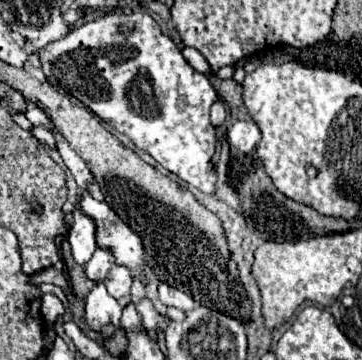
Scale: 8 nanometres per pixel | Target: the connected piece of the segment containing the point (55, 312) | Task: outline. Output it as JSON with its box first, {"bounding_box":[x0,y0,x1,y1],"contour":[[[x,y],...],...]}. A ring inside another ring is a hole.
{"bounding_box":[41,292,65,324],"contour":[[[47,292],[47,294],[45,294],[45,302],[43,302],[43,306],[41,306],[41,316],[45,318],[45,322],[57,324],[63,314],[65,314],[63,302],[61,302],[53,292]]]}

